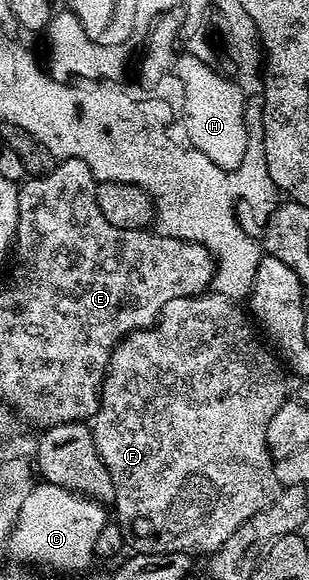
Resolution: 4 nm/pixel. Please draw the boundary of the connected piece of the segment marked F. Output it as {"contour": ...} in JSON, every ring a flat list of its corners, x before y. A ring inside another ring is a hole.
{"contour":[[204,292,196,294,193,298,169,300,155,325,128,334,111,353,111,363,107,365,107,375,103,378,102,387,97,395,97,409,90,427,93,440,97,444,97,452,105,468,109,468,109,476,113,480,115,489,113,509,116,514,114,517,119,527,123,529,126,545,132,551,141,554,190,552,195,556,198,554,210,556,221,548,221,544,225,544,225,540,229,540,229,536,233,536,233,532,237,532,237,528,241,528,241,524,245,524,262,510,268,510,279,499,281,487,277,480,275,462,267,447,267,429,269,420,273,420,277,408,281,408,281,404,289,398,287,382,283,379,284,367,280,359,261,341,248,315,246,313,243,315,235,306,238,305,232,299,218,292]]}

